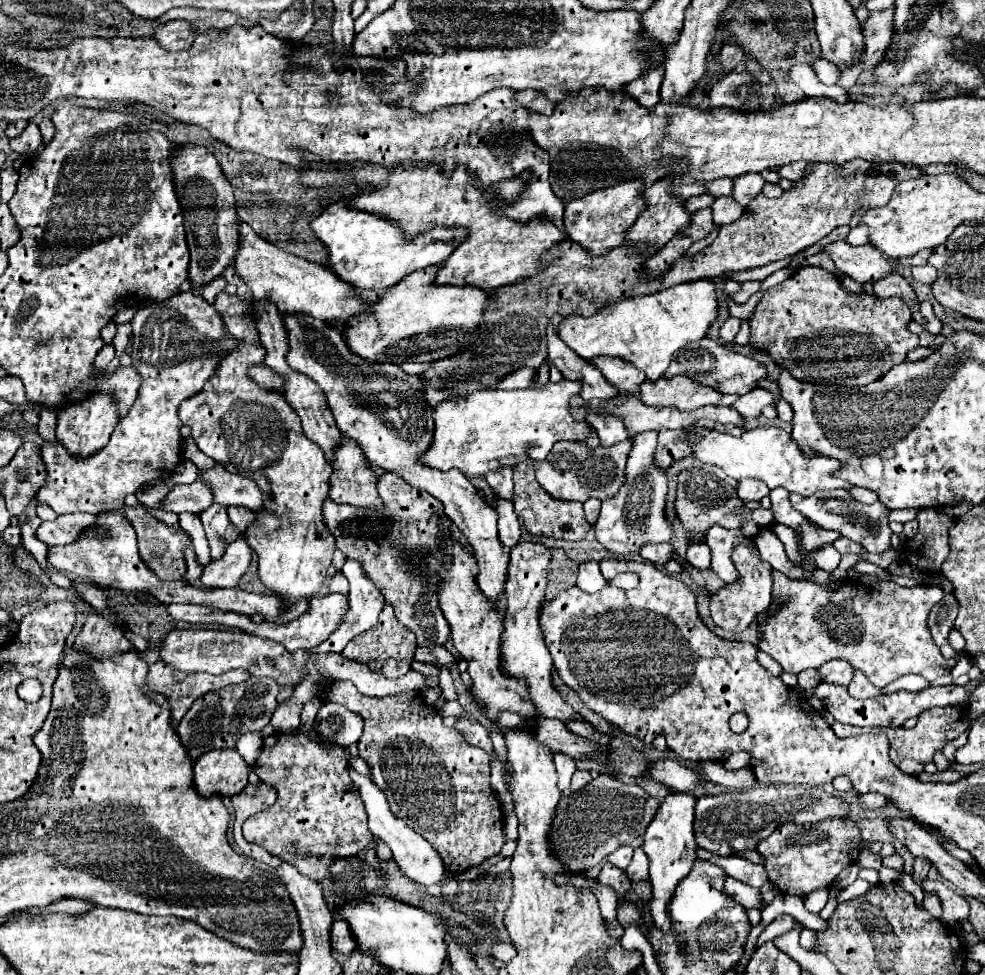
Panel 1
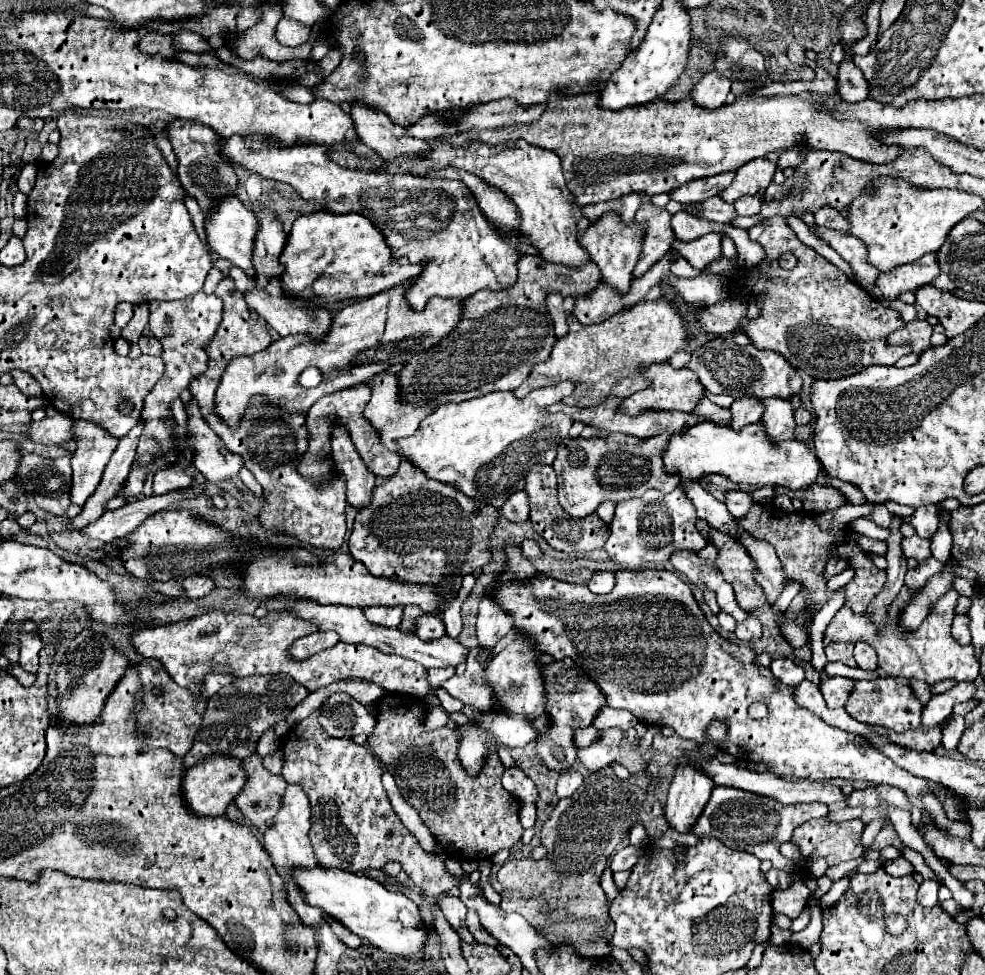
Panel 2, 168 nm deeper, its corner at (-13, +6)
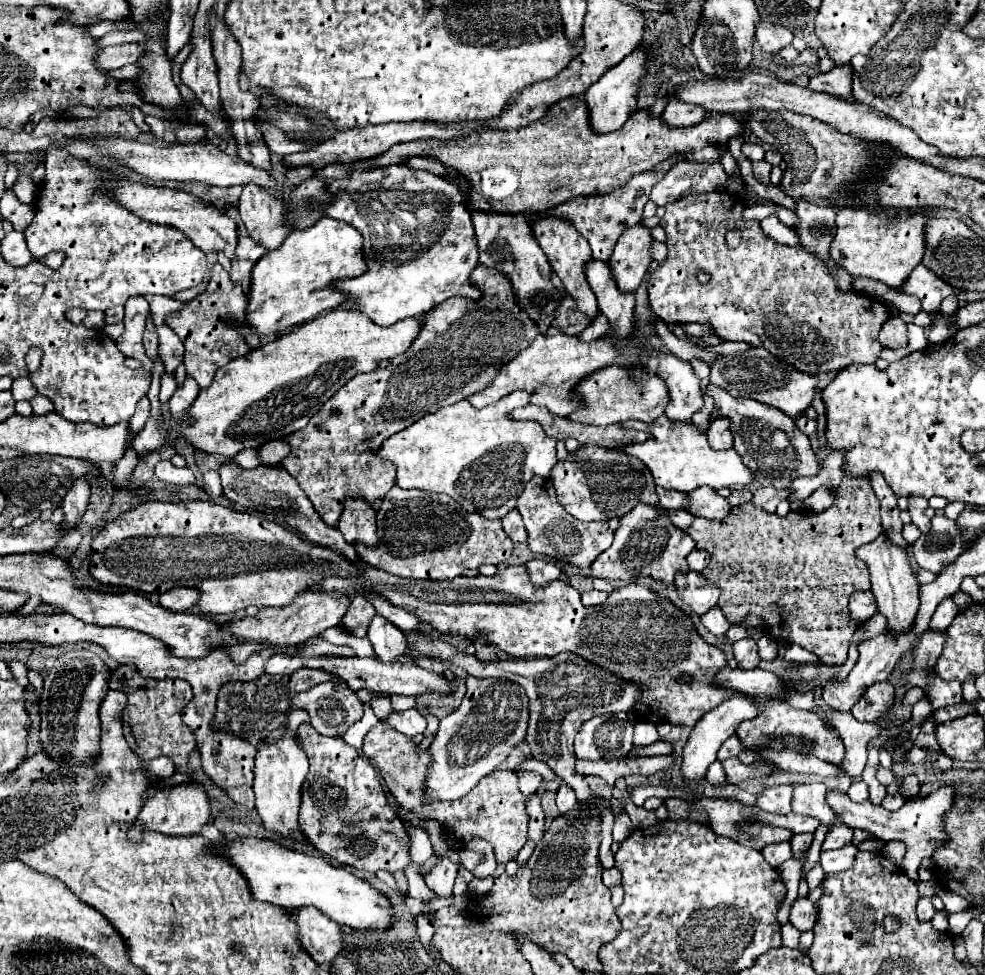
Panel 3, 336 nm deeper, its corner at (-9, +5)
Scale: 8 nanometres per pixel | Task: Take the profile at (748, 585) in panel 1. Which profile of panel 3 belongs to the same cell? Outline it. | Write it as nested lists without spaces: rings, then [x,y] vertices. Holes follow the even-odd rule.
[[[751,638],[737,640],[733,644],[735,660],[739,662],[739,668],[757,668],[759,664],[759,654],[757,654],[757,642]]]

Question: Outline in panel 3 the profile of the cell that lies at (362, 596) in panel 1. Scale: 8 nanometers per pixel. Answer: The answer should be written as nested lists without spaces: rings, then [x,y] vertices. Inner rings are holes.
[[[375,614],[373,624],[369,624],[367,638],[381,662],[393,662],[395,656],[407,652],[407,636],[379,614]]]

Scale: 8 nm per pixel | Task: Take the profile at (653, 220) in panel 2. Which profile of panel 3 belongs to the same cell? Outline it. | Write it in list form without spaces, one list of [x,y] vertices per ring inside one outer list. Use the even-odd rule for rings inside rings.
[[[641,222],[625,230],[625,234],[621,234],[617,240],[609,264],[621,292],[635,292],[643,282],[643,276],[647,274],[653,260],[653,242],[655,240],[651,236],[651,228],[643,226]]]

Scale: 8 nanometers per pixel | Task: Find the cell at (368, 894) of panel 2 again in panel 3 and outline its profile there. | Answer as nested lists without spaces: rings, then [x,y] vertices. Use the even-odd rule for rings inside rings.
[[[243,838],[239,842],[227,844],[225,856],[241,870],[253,896],[261,902],[285,908],[315,906],[333,922],[361,932],[385,932],[397,922],[391,914],[391,902],[383,892],[375,890],[367,880],[357,878],[345,868],[331,866],[323,856],[305,856],[281,844],[255,838]]]

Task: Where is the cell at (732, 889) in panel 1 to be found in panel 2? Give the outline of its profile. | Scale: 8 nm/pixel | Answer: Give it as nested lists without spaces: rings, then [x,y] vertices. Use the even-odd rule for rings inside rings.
[[[795,881],[785,891],[773,891],[773,909],[775,913],[787,915],[789,919],[797,919],[809,901],[809,895],[811,891],[805,887],[805,883]]]

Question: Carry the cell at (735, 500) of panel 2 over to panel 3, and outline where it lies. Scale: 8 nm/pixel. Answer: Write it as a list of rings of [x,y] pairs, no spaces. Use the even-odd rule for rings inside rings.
[[[701,486],[697,488],[693,494],[689,494],[691,498],[691,514],[693,516],[703,516],[703,518],[725,518],[729,516],[731,504],[727,498],[723,498],[717,490],[709,488],[709,486]]]

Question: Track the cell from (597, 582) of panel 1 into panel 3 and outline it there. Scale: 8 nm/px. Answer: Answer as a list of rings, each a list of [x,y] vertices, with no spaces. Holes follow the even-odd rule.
[[[589,590],[589,592],[583,592],[581,594],[583,596],[583,604],[585,606],[595,606],[595,604],[601,604],[601,602],[605,602],[607,600],[607,592],[603,592],[603,590]]]

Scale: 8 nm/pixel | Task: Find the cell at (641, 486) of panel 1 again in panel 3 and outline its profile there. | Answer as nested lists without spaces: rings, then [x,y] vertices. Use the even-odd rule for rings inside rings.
[[[641,504],[621,518],[619,528],[615,530],[613,544],[591,564],[591,576],[625,582],[629,582],[629,578],[653,576],[671,584],[677,570],[689,570],[685,558],[691,550],[695,550],[693,538],[689,538],[689,534],[673,526],[665,510],[661,510],[659,506]]]

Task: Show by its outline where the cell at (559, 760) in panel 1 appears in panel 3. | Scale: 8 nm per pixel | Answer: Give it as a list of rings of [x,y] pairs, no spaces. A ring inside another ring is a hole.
[[[561,784],[561,788],[557,790],[557,806],[559,806],[559,810],[567,812],[567,810],[571,810],[575,806],[575,802],[577,802],[577,798],[575,798],[573,790],[569,790],[569,786]]]

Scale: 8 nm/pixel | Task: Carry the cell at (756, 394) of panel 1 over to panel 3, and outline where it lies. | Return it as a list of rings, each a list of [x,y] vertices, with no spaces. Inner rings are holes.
[[[717,418],[711,426],[709,426],[709,444],[715,450],[725,450],[733,446],[733,432],[729,432],[729,418]]]

